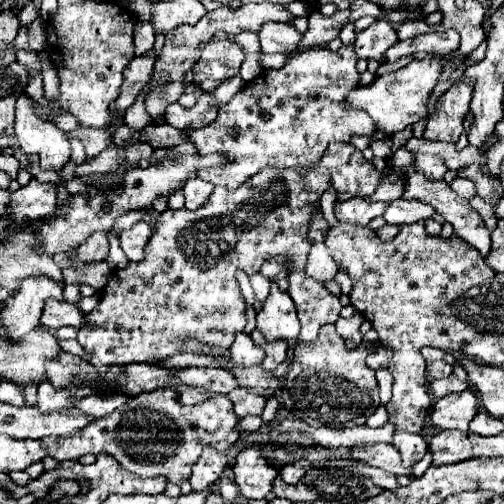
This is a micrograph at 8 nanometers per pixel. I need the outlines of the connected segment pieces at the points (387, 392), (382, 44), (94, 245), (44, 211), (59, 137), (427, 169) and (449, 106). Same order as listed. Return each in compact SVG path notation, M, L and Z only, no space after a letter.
M379 368L377 370L377 380L379 380L380 403L386 405L392 397L393 376L387 368Z
M377 20L369 28L361 30L357 34L357 40L353 44L359 58L365 60L383 60L387 48L395 46L399 42L399 36L395 36L395 28L387 20Z
M97 231L91 235L87 244L77 248L77 260L85 265L104 261L104 255L109 253L109 243L105 232Z
M35 182L19 188L11 194L11 220L15 224L25 224L27 220L39 220L53 212L57 200L57 190L53 182Z
M19 96L15 134L25 154L37 154L43 170L61 170L71 160L71 144L67 134L57 130L55 124L41 120L35 114L33 100L29 96Z
M415 154L415 170L421 172L427 180L443 180L447 168L439 156Z
M453 84L437 104L437 112L427 116L423 138L439 142L457 142L463 132L463 120L469 114L471 84Z

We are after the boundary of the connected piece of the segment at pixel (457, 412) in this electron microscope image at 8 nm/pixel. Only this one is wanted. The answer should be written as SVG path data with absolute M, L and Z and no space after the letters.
M467 388L463 392L440 398L433 412L429 414L429 420L441 430L463 428L467 432L469 422L479 414L479 410L481 410L479 398L475 396L473 388Z

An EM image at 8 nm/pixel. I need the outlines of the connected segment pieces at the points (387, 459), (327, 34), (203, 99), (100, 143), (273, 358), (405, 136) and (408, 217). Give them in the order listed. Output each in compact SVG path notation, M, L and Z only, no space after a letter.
M373 444L369 448L355 448L351 454L357 460L361 460L363 464L383 468L383 470L395 474L395 476L409 476L409 478L413 478L413 468L405 468L401 464L401 456L391 444Z
M313 10L309 30L303 34L303 40L297 48L297 52L307 50L307 48L325 46L329 40L337 38L341 28L349 22L349 16L351 16L349 10L337 10L333 16L327 16L327 18L319 10Z
M201 92L193 108L181 108L177 102L169 104L165 110L167 124L183 130L183 128L205 128L217 118L219 104L215 102L211 92Z
M77 128L71 132L85 144L87 158L95 158L107 144L109 144L109 128Z
M253 332L251 334L253 336L253 340L265 350L265 354L267 354L267 358L263 360L263 368L265 370L275 370L285 358L287 358L287 350L289 350L289 346L287 346L287 342L285 340L273 340L273 342L267 342L265 338L263 338L263 334L261 332Z
M405 128L403 132L399 132L399 134L395 134L395 136L391 136L391 140L393 140L393 144L391 144L391 152L385 156L385 160L389 160L409 138L413 136L413 132L411 132L411 128Z
M395 200L395 202L387 202L387 210L383 214L387 224L411 224L417 220L427 220L435 214L435 210L429 204L423 202L415 202L415 200Z

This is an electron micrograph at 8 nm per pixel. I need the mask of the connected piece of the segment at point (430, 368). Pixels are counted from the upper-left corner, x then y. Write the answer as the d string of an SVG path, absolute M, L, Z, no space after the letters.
M435 360L435 362L427 362L427 376L431 380L435 378L447 378L453 374L453 368L451 364L447 364L445 360Z

